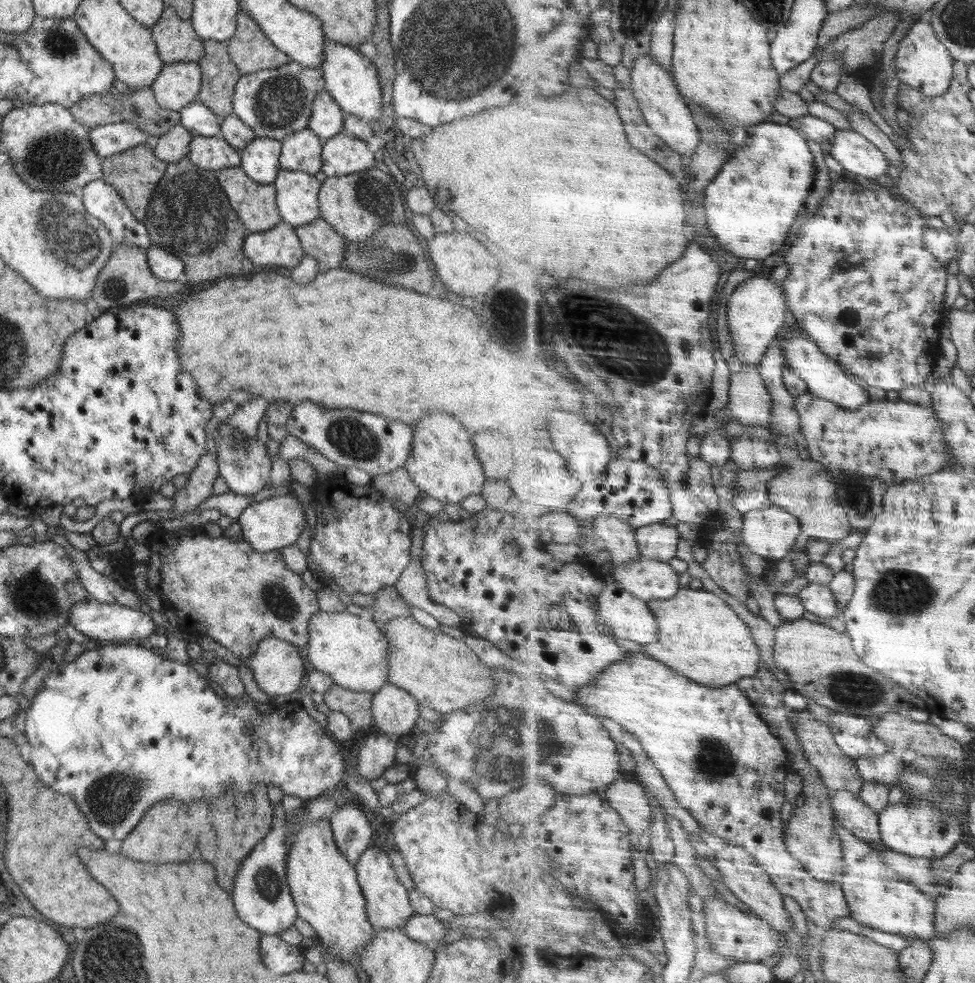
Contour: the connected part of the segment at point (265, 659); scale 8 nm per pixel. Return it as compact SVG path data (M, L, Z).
M276 637L263 638L246 664L259 688L270 697L296 692L306 674L301 651Z

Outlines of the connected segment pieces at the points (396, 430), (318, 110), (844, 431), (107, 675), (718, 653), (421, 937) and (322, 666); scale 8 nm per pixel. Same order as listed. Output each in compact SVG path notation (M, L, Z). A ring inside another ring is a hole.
M310 400L296 403L293 416L286 426L289 434L334 464L346 468L354 466L372 478L404 468L414 442L414 429L408 424L352 408L329 409Z
M326 89L314 98L308 128L313 130L322 141L334 138L338 132L344 131L344 111Z
M809 393L798 397L796 406L810 458L826 465L830 471L848 470L848 473L880 477L896 485L942 472L956 458L948 445L944 422L933 405L924 407L901 399L898 402L872 401L858 410L850 410Z
M136 644L105 645L98 649L85 650L80 656L71 662L60 663L56 669L46 673L46 677L30 701L30 708L25 716L25 735L30 750L29 763L32 765L36 776L50 788L68 794L74 798L76 806L84 812L88 818L90 830L98 838L124 841L142 820L146 810L162 800L176 800L180 804L190 804L196 800L212 801L226 790L238 790L242 794L250 794L256 784L276 786L283 794L298 796L302 801L310 801L324 795L327 791L346 786L347 766L344 766L344 759L341 753L341 744L330 738L324 732L320 724L306 714L298 716L266 716L264 714L266 703L252 699L247 693L240 697L229 697L220 692L213 684L208 684L200 674L192 667L192 664L182 664L180 661L169 659L164 655L154 654L149 645L140 646Z
M688 586L671 599L652 599L648 605L658 615L660 640L644 645L646 654L712 688L724 688L760 672L762 650L752 628L718 594Z
M412 914L408 918L408 922L404 924L402 930L406 935L412 937L416 942L424 944L433 950L436 950L438 946L445 946L446 940L446 928L447 923L439 921L434 915L418 915Z
M316 612L310 618L310 640L307 656L312 666L328 674L338 686L356 691L376 694L388 684L388 648L390 641L385 630L370 616L343 612Z

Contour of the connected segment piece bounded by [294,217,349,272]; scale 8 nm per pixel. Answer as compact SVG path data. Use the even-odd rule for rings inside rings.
M322 217L294 227L306 255L318 261L321 272L342 267L349 240L337 233Z

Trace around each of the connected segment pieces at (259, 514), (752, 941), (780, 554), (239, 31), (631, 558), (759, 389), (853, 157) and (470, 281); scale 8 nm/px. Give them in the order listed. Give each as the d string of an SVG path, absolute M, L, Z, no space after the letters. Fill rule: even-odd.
M278 494L276 498L249 504L242 510L237 522L241 525L243 538L258 552L278 551L292 546L306 530L306 514L302 503L287 494Z
M723 899L706 901L704 914L708 921L708 934L704 945L712 950L725 957L738 959L739 962L762 962L768 956L778 955L779 933L768 920L764 920L758 914L744 912Z
M776 505L748 512L742 536L752 552L778 560L789 556L797 541L805 537L802 519Z
M241 10L237 19L236 34L224 43L228 47L230 59L240 69L240 74L274 69L289 63L291 58L270 42L248 12Z
M602 514L593 520L600 536L606 541L607 550L615 564L638 562L642 558L642 549L637 539L637 529L616 514Z
M750 366L732 376L728 410L734 420L752 427L772 425L774 398L769 392L760 366Z
M839 129L832 144L830 154L840 160L846 170L872 179L889 174L891 161L887 153L858 131Z
M458 231L447 233L435 233L427 242L430 262L438 273L437 282L442 288L450 288L456 294L462 296L478 296L486 294L490 288L496 286L500 280L500 267L492 258L492 253L486 249L482 242L478 242L470 234L460 234Z

